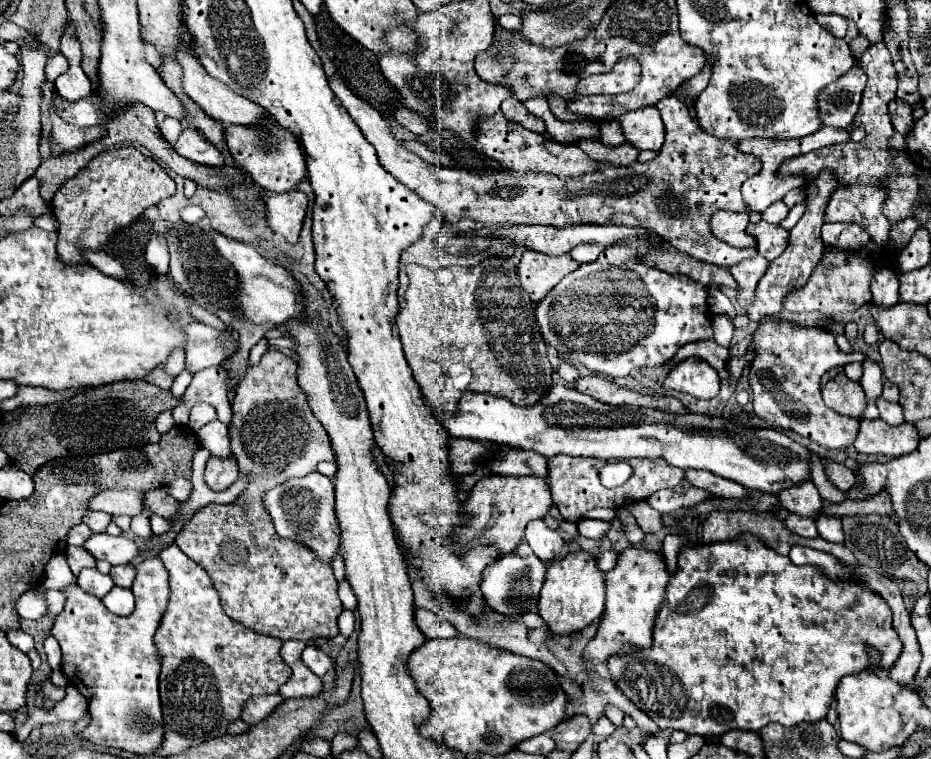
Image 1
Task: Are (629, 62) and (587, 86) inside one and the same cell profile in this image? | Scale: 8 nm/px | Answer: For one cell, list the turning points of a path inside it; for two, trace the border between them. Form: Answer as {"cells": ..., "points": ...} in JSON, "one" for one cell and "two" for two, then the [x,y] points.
{"cells":"one","points":[[624,79],[611,79]]}

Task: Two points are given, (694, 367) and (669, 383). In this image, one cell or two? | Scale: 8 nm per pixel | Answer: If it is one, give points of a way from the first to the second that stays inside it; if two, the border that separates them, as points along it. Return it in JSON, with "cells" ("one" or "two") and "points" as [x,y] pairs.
{"cells":"one","points":[[679,372]]}

